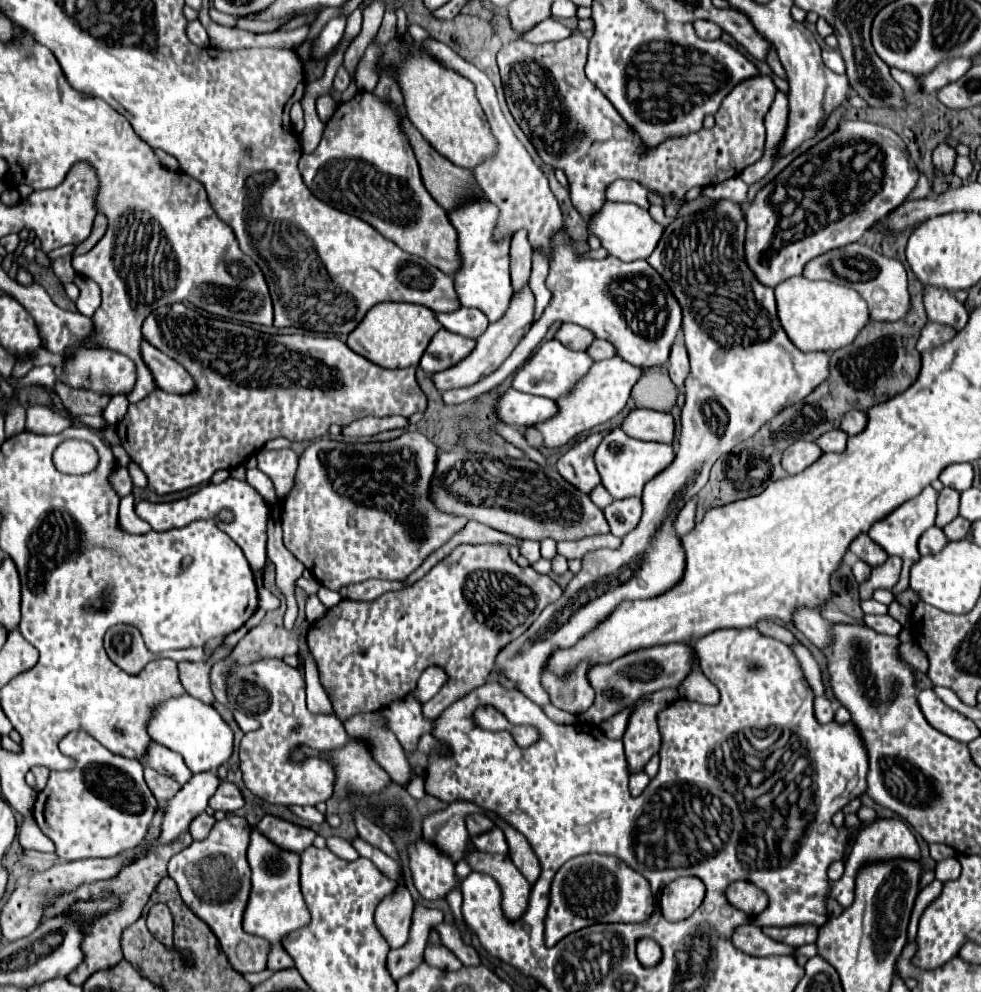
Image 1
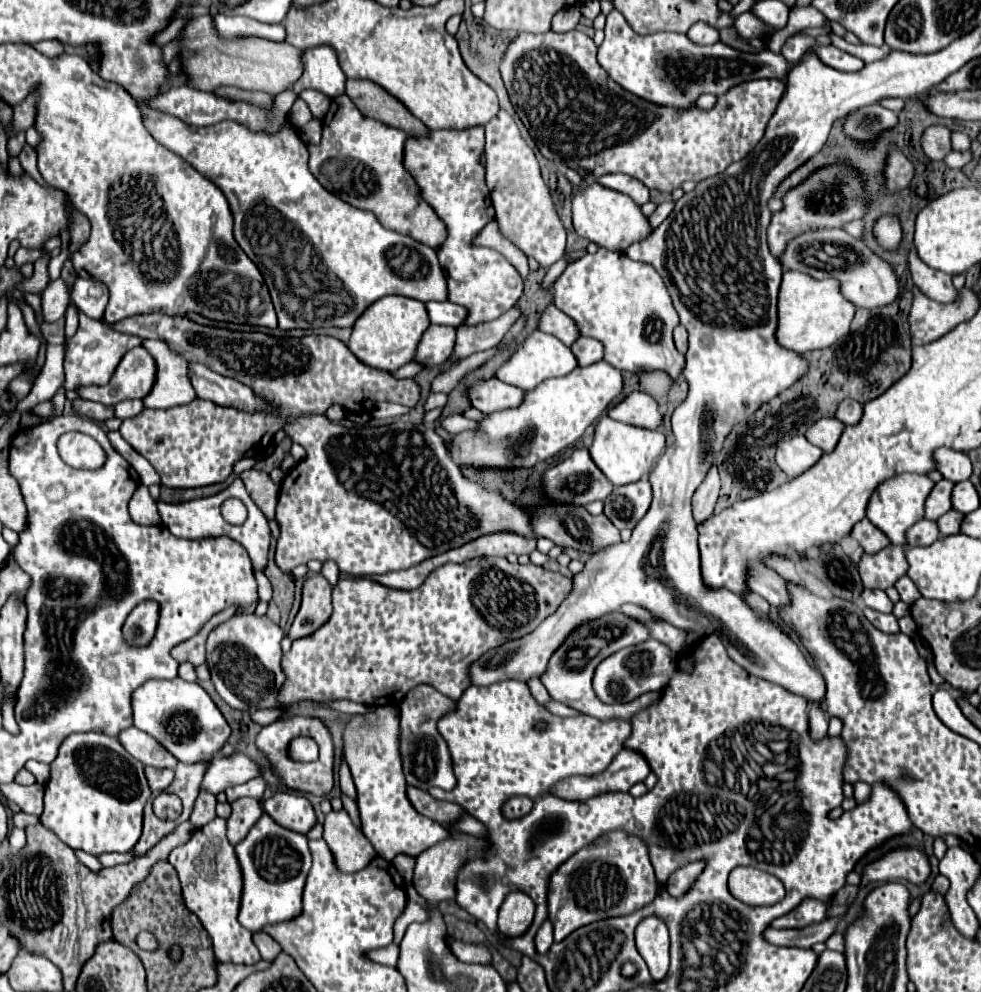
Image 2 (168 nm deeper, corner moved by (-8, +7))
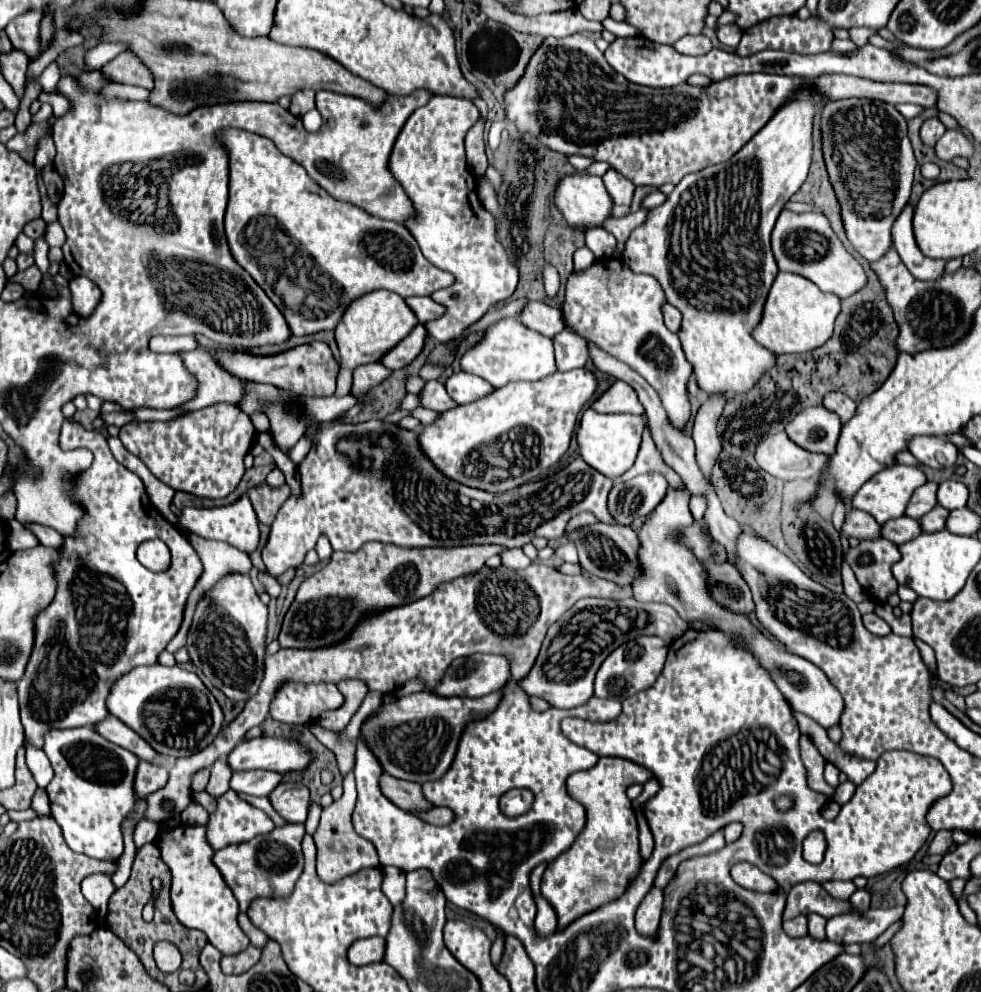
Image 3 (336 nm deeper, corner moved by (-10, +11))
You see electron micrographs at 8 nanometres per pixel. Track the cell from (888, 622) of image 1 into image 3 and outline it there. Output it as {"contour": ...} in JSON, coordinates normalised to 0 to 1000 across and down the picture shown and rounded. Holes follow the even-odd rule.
{"contour":[[[883,618],[879,624],[881,624],[883,634],[889,636],[891,640],[905,640],[907,638],[907,630],[899,622],[895,622],[893,618]]]}

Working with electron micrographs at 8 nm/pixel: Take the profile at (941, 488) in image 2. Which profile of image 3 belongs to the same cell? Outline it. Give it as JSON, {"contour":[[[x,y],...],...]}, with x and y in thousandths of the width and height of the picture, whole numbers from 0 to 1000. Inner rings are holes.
{"contour":[[[952,485],[934,493],[934,497],[930,499],[930,505],[926,507],[926,517],[924,519],[932,521],[932,523],[938,523],[946,515],[950,515],[956,509],[954,495],[956,495],[956,487],[952,487]]]}

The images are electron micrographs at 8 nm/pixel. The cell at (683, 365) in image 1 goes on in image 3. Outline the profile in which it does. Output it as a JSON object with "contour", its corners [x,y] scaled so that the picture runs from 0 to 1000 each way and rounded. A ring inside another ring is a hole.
{"contour":[[[677,307],[677,326],[681,332],[685,332],[685,336],[691,336],[695,326],[695,316],[685,307]]]}

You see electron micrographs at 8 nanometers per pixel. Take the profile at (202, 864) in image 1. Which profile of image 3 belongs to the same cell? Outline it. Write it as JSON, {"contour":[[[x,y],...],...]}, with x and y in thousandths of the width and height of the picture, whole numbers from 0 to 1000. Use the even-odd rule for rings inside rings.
{"contour":[[[181,832],[171,842],[161,844],[161,854],[165,860],[167,870],[175,878],[175,916],[183,930],[194,936],[204,936],[210,941],[212,949],[226,961],[226,963],[243,963],[247,961],[255,949],[251,941],[243,932],[243,908],[236,902],[236,896],[228,888],[224,876],[218,872],[216,862],[218,856],[210,846],[210,834],[192,834]]]}

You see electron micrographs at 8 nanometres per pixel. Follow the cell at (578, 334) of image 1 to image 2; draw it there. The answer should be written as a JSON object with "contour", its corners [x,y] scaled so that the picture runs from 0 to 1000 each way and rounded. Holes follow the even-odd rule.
{"contour":[[[559,307],[552,314],[550,324],[548,324],[548,332],[555,336],[563,336],[575,348],[583,348],[591,340],[585,324],[579,318],[575,318],[571,311],[567,311],[565,307]]]}

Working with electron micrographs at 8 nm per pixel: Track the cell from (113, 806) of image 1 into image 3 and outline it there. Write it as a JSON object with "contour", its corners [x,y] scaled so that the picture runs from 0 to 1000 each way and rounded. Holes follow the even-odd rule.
{"contour":[[[92,733],[53,735],[45,743],[45,759],[55,773],[55,785],[47,793],[53,824],[59,828],[69,854],[94,866],[118,868],[126,858],[124,832],[143,807],[137,797],[141,763]]]}

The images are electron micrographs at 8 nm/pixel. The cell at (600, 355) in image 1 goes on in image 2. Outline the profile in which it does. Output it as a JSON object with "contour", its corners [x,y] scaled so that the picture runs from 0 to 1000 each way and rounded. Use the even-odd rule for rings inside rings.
{"contour":[[[591,340],[589,344],[585,344],[585,348],[581,352],[583,352],[585,360],[589,360],[589,370],[597,370],[597,368],[614,364],[614,356],[616,356],[614,346],[608,342],[601,342],[601,340]]]}

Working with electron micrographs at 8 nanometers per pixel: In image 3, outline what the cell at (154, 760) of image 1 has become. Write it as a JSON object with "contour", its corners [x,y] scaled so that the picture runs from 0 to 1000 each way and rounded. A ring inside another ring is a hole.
{"contour":[[[114,721],[108,723],[102,729],[102,733],[98,733],[98,735],[102,737],[102,741],[106,741],[106,745],[110,745],[110,747],[114,747],[114,749],[130,755],[130,757],[135,757],[145,767],[155,769],[161,763],[159,755],[155,755],[145,743],[141,743],[139,737],[135,737],[130,731],[126,731],[122,725],[118,725]]]}

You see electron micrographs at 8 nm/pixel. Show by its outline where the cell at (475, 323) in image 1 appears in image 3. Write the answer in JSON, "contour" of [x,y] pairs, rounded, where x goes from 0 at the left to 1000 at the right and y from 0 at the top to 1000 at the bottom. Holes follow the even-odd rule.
{"contour":[[[416,299],[414,305],[420,309],[420,314],[424,316],[428,326],[442,324],[455,316],[455,309],[440,303],[440,299]]]}

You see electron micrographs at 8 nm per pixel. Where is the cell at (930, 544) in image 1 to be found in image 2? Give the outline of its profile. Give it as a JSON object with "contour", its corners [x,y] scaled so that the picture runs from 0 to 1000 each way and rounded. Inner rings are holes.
{"contour":[[[940,523],[936,527],[932,527],[926,535],[924,535],[924,545],[926,551],[938,551],[938,549],[948,549],[950,545],[956,543],[956,529],[952,525]]]}

